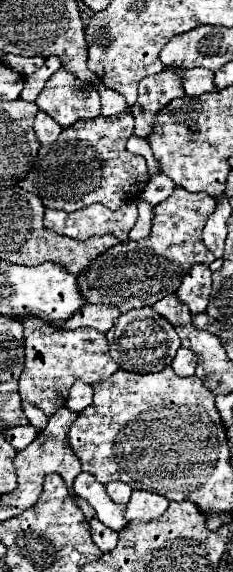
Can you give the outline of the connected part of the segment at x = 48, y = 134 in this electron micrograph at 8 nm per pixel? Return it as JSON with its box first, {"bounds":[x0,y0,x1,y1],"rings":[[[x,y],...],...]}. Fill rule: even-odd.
{"bounds":[33,111,61,145],"rings":[[[39,111],[39,113],[35,115],[35,125],[33,125],[33,129],[35,129],[35,135],[37,135],[37,139],[39,139],[41,145],[53,143],[53,141],[59,137],[59,133],[61,133],[59,123],[55,123],[55,121],[53,121],[47,113],[43,113],[43,111]]]}

